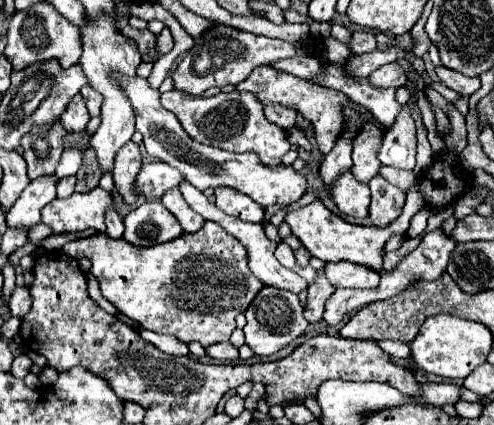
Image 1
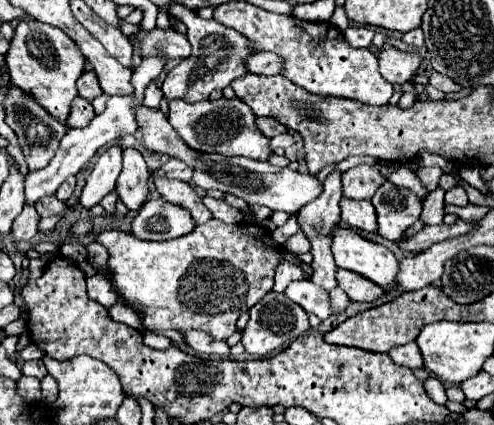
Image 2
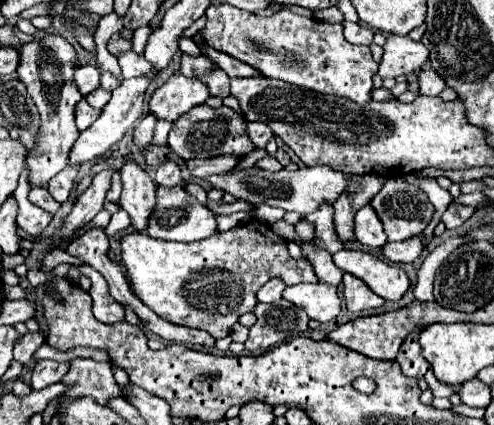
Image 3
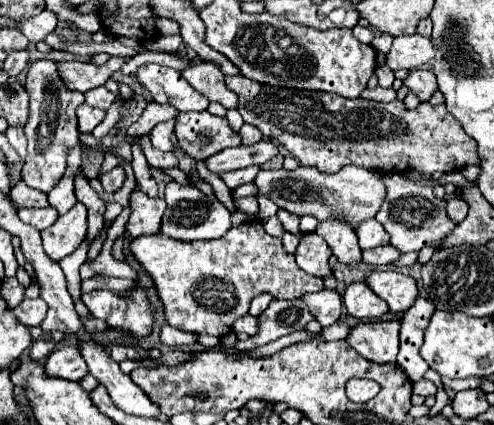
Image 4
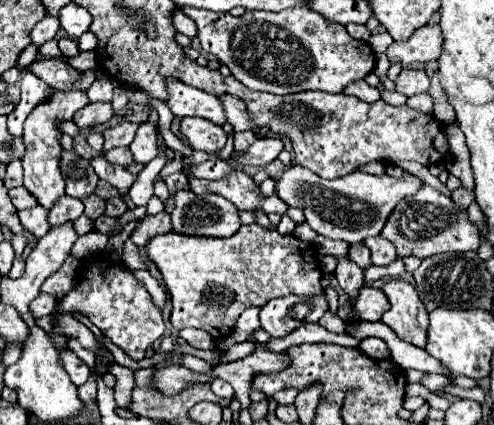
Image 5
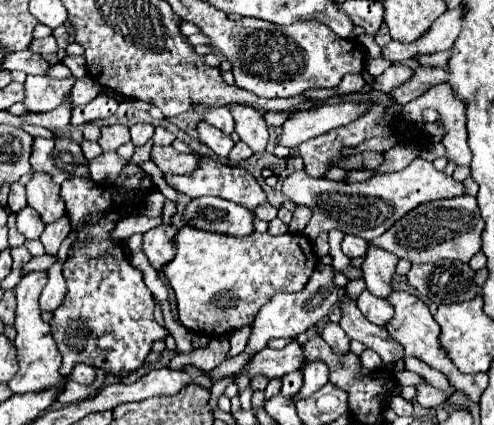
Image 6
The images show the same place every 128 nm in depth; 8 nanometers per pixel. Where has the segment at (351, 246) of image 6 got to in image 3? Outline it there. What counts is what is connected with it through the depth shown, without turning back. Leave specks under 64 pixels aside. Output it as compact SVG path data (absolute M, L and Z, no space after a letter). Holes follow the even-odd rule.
M414 236L412 240L402 240L402 242L386 242L382 246L384 256L390 262L412 262L422 254L424 248L424 236Z

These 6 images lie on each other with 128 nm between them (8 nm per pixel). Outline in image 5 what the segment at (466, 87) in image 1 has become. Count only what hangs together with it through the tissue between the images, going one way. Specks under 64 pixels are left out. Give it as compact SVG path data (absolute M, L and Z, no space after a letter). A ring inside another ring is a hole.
M404 68L394 84L396 84L396 92L400 92L404 96L414 96L414 94L428 92L430 78L428 78L428 74L424 70Z

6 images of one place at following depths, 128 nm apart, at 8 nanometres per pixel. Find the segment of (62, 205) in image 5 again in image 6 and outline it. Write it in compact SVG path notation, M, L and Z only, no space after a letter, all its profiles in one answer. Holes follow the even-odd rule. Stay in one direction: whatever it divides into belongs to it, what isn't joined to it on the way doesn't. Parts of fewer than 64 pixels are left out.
M64 214L60 220L46 224L46 228L40 236L40 242L44 244L48 254L58 254L58 248L60 248L62 240L68 236L68 232L70 232L70 220L68 220L68 214Z

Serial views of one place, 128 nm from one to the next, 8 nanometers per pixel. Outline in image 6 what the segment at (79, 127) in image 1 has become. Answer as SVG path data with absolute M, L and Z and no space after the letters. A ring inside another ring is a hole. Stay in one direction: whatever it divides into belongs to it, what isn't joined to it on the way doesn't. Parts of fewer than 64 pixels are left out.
M100 94L90 104L82 106L82 108L74 108L70 124L80 126L80 124L92 122L92 120L98 120L98 118L110 118L116 112L116 108L118 108L118 102L114 98Z

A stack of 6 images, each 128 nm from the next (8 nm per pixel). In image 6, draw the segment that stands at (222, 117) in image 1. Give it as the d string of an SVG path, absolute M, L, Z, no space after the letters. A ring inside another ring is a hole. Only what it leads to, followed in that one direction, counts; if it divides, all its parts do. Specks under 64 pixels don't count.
M198 122L196 132L198 132L200 142L206 144L218 156L228 156L228 152L234 146L234 142L232 142L232 138L228 134L224 134L222 130L218 130L218 128L214 128L214 126L206 124L206 122Z

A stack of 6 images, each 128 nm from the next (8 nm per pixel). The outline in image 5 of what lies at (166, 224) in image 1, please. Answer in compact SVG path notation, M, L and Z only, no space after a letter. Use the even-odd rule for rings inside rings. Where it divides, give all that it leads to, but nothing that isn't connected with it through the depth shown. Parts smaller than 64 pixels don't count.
M178 190L178 192L174 192L172 200L174 200L174 208L170 212L170 218L172 218L172 228L178 234L216 236L218 238L218 236L232 236L242 226L240 218L238 218L238 208L218 194L198 196L192 190Z

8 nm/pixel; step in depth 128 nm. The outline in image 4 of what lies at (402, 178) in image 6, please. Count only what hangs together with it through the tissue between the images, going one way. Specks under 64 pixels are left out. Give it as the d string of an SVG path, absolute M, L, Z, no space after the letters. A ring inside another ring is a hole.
M298 166L290 172L284 168L262 170L254 184L258 188L258 196L268 196L278 208L284 208L296 216L314 216L320 222L330 216L346 216L352 228L366 218L374 218L386 196L380 174L358 166L344 166L336 174L326 174L308 166Z

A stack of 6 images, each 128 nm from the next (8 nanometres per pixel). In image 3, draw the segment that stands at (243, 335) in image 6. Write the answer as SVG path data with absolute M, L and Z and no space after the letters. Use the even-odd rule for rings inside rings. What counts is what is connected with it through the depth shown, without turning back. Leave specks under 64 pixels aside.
M280 278L270 280L268 284L264 284L264 286L260 288L260 292L258 292L258 302L274 302L274 300L280 300L284 288L286 288L284 280L280 280Z

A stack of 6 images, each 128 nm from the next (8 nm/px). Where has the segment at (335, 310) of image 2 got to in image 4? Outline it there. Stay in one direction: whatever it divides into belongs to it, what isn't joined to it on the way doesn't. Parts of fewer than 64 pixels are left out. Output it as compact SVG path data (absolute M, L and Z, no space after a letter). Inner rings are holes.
M276 216L274 218L268 218L266 222L264 222L264 230L270 234L270 236L278 236L278 238L282 238L284 236L284 226L280 224L280 220L276 220ZM316 232L312 234L302 234L298 236L298 248L296 248L296 264L318 278L332 276L332 268L328 264L328 258L332 256L332 250L328 248L326 240L318 236Z

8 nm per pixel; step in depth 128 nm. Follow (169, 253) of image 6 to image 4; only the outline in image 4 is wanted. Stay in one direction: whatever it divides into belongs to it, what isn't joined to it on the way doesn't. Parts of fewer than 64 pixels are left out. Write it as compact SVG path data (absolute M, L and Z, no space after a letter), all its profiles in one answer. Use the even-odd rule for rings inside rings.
M136 186L130 192L130 218L126 224L126 232L136 238L142 234L156 234L160 230L160 220L166 210L166 202L162 198L150 198L146 192Z

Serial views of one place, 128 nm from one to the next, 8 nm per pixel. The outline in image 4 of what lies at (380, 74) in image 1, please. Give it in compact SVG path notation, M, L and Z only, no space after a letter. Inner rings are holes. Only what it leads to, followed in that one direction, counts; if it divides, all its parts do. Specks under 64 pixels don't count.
M420 34L396 36L390 52L386 54L386 64L390 66L392 72L398 72L402 68L414 70L422 64L428 64L432 56L434 56L434 48L430 38L424 38Z

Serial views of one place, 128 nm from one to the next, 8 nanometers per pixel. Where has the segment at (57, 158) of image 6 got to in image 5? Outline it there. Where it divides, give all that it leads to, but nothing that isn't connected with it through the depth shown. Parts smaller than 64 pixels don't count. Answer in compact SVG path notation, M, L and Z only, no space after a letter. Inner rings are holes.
M64 152L60 166L62 166L62 176L66 180L66 192L70 196L82 200L82 198L94 194L98 176L88 160L80 158L74 152Z

